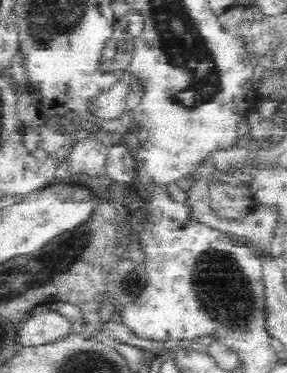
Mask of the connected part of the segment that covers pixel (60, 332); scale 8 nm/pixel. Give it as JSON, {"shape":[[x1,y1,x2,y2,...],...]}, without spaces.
{"shape":[[55,311,28,316,16,327,18,347,37,347,55,343,69,334,71,322]]}

